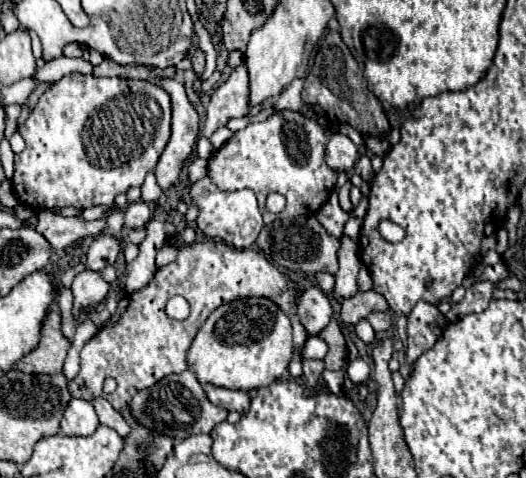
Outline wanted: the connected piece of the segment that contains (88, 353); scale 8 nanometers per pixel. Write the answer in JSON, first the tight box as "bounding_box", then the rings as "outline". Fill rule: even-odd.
{"bounding_box":[69,239,309,411],"outline":[[[205,239],[181,247],[175,261],[159,267],[147,287],[129,293],[119,301],[115,315],[111,315],[97,335],[93,335],[83,347],[81,369],[77,377],[69,381],[71,395],[89,403],[101,397],[107,399],[115,411],[121,411],[129,405],[135,391],[147,389],[171,373],[185,371],[185,353],[205,319],[223,303],[247,297],[267,297],[275,301],[291,319],[293,349],[303,349],[309,333],[297,315],[297,283],[257,249],[235,249],[223,241]],[[173,295],[183,295],[191,305],[191,315],[185,321],[173,321],[165,315],[165,303]],[[107,377],[117,381],[117,391],[113,395],[101,391]],[[85,385],[89,391],[85,391]]]}

